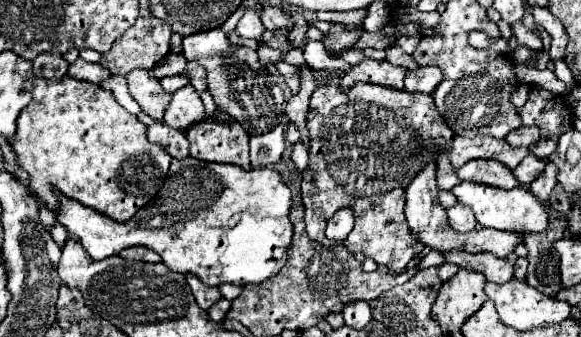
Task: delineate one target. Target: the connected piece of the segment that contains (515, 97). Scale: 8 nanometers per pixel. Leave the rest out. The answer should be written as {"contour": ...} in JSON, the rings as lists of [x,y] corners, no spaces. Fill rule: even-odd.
{"contour":[[[519,85],[511,94],[511,102],[515,107],[521,107],[527,101],[529,89],[527,85]]]}

